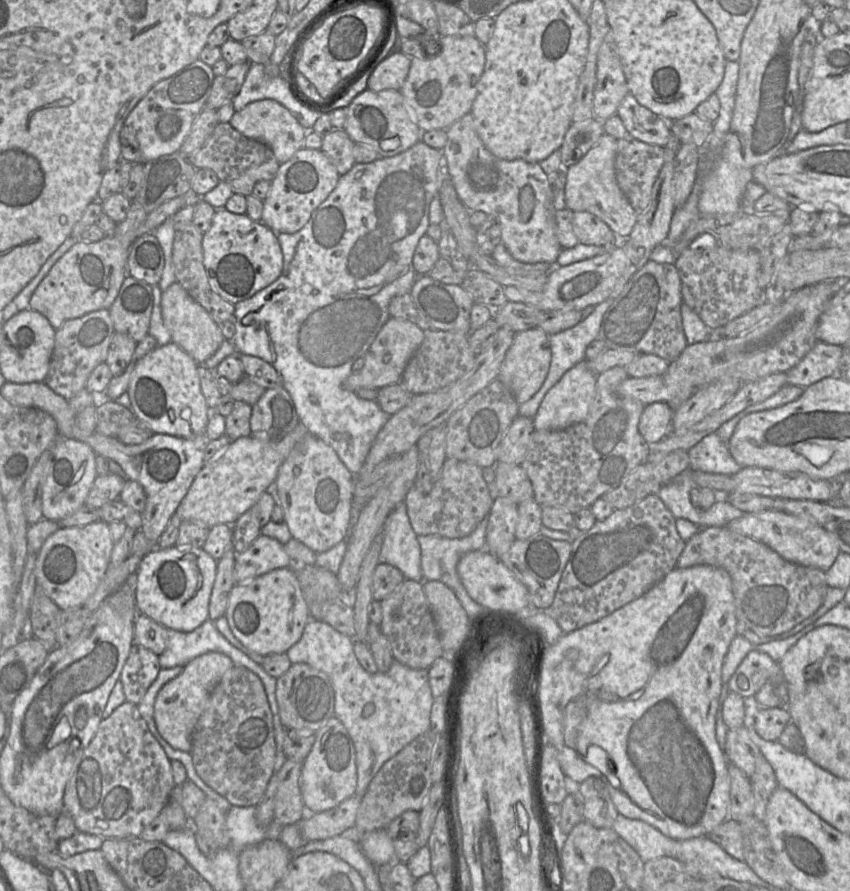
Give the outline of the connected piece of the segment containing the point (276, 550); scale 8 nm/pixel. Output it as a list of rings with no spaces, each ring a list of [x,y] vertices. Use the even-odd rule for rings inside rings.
[[[260,534],[253,543],[235,557],[235,584],[247,581],[274,569],[292,567],[292,560],[278,540]]]

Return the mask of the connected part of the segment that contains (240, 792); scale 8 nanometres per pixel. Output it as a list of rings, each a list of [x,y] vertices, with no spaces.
[[[240,665],[228,670],[212,690],[191,738],[193,765],[199,777],[233,806],[257,806],[275,774],[276,742],[273,714],[261,679]]]

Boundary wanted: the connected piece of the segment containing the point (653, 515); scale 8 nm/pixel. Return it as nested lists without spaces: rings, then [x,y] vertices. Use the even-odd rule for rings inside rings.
[[[651,494],[632,506],[614,509],[608,518],[596,520],[590,530],[583,532],[572,542],[571,554],[554,601],[545,611],[557,622],[563,633],[570,633],[596,622],[641,597],[677,568],[678,558],[685,546],[686,542],[676,528],[676,518],[658,495]]]

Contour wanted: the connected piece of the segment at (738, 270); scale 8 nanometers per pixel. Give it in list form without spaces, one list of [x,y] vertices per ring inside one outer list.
[[[701,235],[695,239],[677,257],[675,266],[678,269],[682,284],[686,284],[695,298],[694,311],[711,329],[726,326],[730,321],[747,313],[755,306],[765,303],[765,290],[758,285],[760,271],[760,253],[757,251],[732,250],[721,247],[711,235]]]

